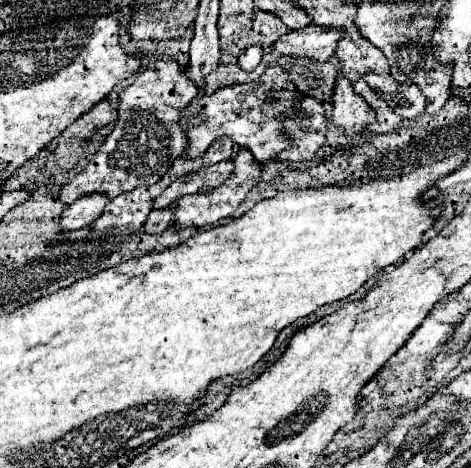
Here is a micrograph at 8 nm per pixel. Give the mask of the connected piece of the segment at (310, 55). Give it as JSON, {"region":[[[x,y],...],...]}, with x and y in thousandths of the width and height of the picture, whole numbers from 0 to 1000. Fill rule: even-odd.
{"region":[[[660,49],[643,62],[618,62],[614,71],[597,75],[580,92],[580,109],[592,118],[652,122],[660,130],[690,135],[703,118],[711,118],[724,79],[728,62],[690,62],[673,49]]]}

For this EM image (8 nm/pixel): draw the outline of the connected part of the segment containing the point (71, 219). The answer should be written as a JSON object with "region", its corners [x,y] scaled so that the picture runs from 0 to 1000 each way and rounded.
{"region":[[[189,412],[159,429],[155,438],[142,438],[130,455],[130,494],[163,494],[180,481],[193,481],[231,434],[231,421],[223,412]]]}

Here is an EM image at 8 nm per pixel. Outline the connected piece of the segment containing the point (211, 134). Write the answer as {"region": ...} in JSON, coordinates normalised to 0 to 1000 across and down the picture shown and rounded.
{"region":[[[592,135],[571,139],[546,173],[499,177],[461,190],[452,203],[418,203],[384,237],[384,276],[397,288],[393,335],[427,335],[461,293],[490,293],[503,310],[537,323],[550,353],[584,344],[588,331],[622,310],[601,263],[631,237],[648,203],[618,177],[614,152]]]}

